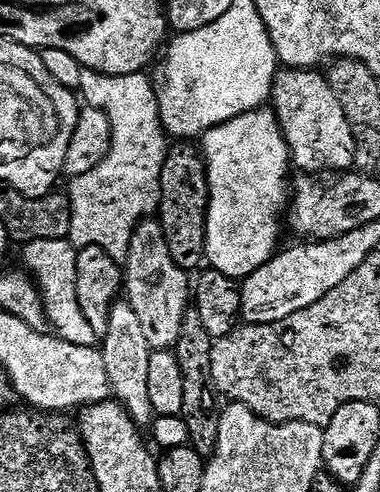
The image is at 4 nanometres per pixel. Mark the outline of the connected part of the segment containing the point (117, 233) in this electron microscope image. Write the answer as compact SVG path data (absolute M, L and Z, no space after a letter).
M93 69L80 70L79 94L89 108L106 113L111 121L112 141L102 163L69 182L68 194L72 205L67 238L78 250L88 246L102 247L119 262L127 258L139 223L159 210L162 166L170 148L161 123L155 82L148 76L145 72L107 76Z

